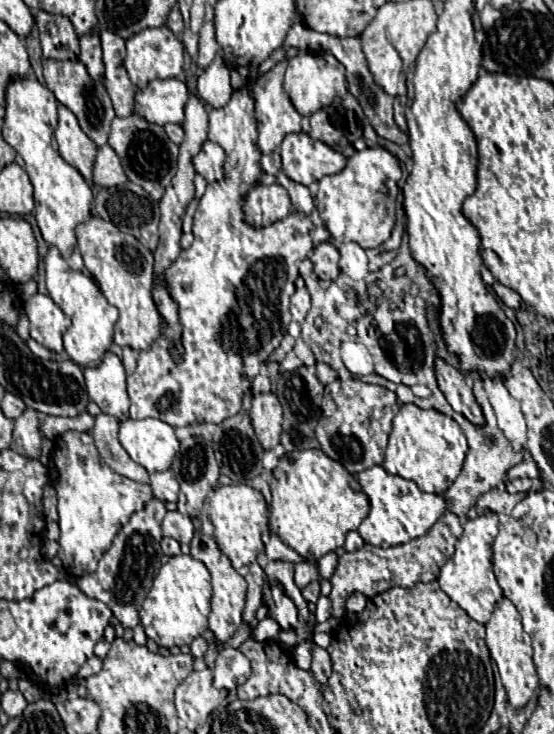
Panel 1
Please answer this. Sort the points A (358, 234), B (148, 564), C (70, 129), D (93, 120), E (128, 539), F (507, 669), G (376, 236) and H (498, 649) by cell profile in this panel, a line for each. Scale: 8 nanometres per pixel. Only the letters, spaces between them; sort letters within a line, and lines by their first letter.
A G
B E
C
D
F H

